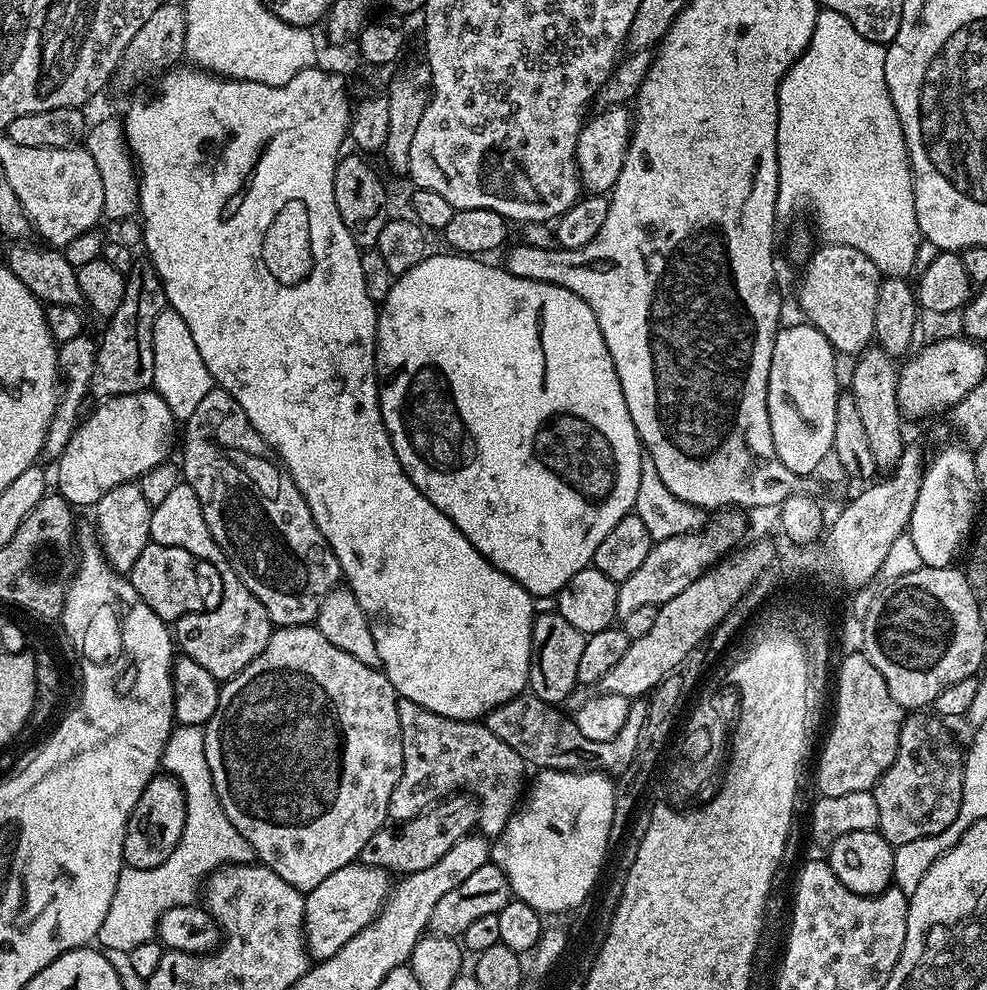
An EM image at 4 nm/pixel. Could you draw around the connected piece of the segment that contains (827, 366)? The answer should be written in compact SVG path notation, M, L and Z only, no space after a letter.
M807 322L781 327L774 338L774 350L770 358L768 379L768 417L770 434L774 438L774 450L782 458L782 466L797 478L811 477L818 462L832 450L834 442L834 414L842 385L836 381L838 353L830 346L826 334Z

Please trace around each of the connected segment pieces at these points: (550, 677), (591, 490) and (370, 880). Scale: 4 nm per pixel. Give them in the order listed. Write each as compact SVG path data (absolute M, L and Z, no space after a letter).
M559 611L542 613L532 621L532 657L530 658L530 674L528 688L531 695L537 696L542 702L553 706L560 706L578 688L578 661L582 659L582 646L586 639L585 633L580 632L566 618L560 616Z
M447 254L448 256L425 255L418 266L406 270L406 274L395 277L390 286L389 293L386 294L383 303L379 305L378 315L376 318L376 384L380 387L380 413L384 419L384 425L388 431L390 442L394 446L394 454L402 466L402 470L414 482L417 490L425 496L430 503L437 508L462 534L476 547L486 559L491 562L495 568L502 570L510 578L519 582L527 592L532 593L533 597L540 595L557 595L578 574L578 570L589 567L594 558L594 550L598 550L598 545L622 518L629 515L635 506L635 498L638 495L640 466L642 459L642 445L640 436L636 432L634 422L630 418L630 410L626 410L626 398L622 394L622 386L618 382L618 370L614 370L614 362L610 358L610 350L606 346L606 338L602 338L602 330L598 326L598 318L594 318L594 310L586 306L585 300L578 298L570 290L566 290L557 284L547 284L541 280L531 280L530 278L518 278L514 274L507 272L503 266L496 268L492 264L483 264L483 259L475 256L466 256L463 254Z
M359 862L342 866L342 870L334 870L334 874L329 874L319 886L314 886L314 890L307 892L304 898L304 946L308 949L309 957L319 962L338 954L338 950L342 950L342 946L346 946L346 942L358 934L358 930L366 930L372 919L384 909L393 887L393 877L385 869Z

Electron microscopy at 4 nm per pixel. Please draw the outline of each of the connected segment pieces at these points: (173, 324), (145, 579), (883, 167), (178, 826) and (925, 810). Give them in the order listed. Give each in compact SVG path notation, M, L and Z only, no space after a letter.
M165 306L154 318L154 378L152 388L160 395L162 402L170 406L170 414L178 422L186 422L194 409L210 394L214 381L210 370L206 370L206 362L202 362L202 354L198 354L198 345L194 342L190 329L182 314L178 314Z
M148 543L146 550L138 554L138 562L134 562L130 573L130 583L134 590L166 622L174 622L191 612L205 611L204 596L200 593L200 576L196 573L198 561L186 550L178 546L162 546Z
M824 8L824 9L823 9L823 11L821 11L821 12L820 12L820 13L819 13L819 15L817 15L817 17L816 17L816 25L815 25L815 26L814 26L814 34L813 34L813 35L812 35L812 37L811 37L811 38L810 38L810 42L809 42L809 43L808 43L808 45L807 45L807 46L806 46L806 50L805 50L805 51L804 51L804 53L802 53L802 55L800 55L800 56L799 56L799 58L797 58L797 59L796 59L796 61L794 61L794 63L792 63L792 65L791 65L791 66L790 66L790 70L789 70L789 71L788 71L788 73L787 73L787 74L785 74L785 76L784 76L784 77L783 77L783 78L782 78L782 82L781 82L781 83L780 83L780 89L779 89L779 90L778 90L778 138L777 138L777 139L776 139L776 145L777 145L777 146L778 146L778 198L777 198L777 199L776 199L776 219L777 219L777 221L780 221L780 222L784 222L784 220L792 220L792 219L794 219L794 218L795 218L795 216L796 216L796 215L798 215L798 214L799 214L799 212L812 212L812 220L813 220L813 222L814 222L814 223L816 223L816 228L817 228L817 229L816 229L816 228L815 228L815 231L816 231L816 232L817 232L817 233L818 233L818 236L819 236L819 232L818 232L818 231L820 231L820 236L821 236L821 238L822 238L822 239L821 239L821 241L824 241L824 242L827 242L827 243L830 243L830 244L841 244L841 245L842 245L842 246L854 246L854 250L862 250L862 254L866 254L866 258L870 258L870 262L874 262L874 266L878 266L878 270L879 270L879 271L880 271L880 273L881 273L881 274L883 274L883 275L884 275L884 276L903 276L903 277L905 277L905 278L908 278L908 277L911 277L911 275L910 275L910 274L911 274L911 272L912 272L912 275L913 275L913 272L914 272L914 269L915 269L915 268L916 268L916 262L915 262L915 255L916 255L916 254L918 254L918 248L919 248L919 246L920 246L920 243L921 243L921 241L922 241L922 237L921 237L921 234L920 234L920 227L919 227L919 226L918 226L918 218L917 218L917 217L916 217L916 215L915 215L915 214L914 214L914 186L913 186L913 185L912 185L912 167L911 167L911 166L910 166L910 162L909 162L909 161L908 161L908 147L907 147L907 146L906 146L906 142L905 142L905 141L904 141L904 135L903 135L903 134L902 134L902 126L901 126L901 125L900 125L900 119L899 119L899 118L898 118L898 114L897 114L897 113L896 113L896 111L895 111L895 110L894 110L894 102L893 102L893 101L892 101L892 99L891 99L891 98L890 98L890 94L889 94L889 93L888 93L888 87L887 87L887 86L886 86L886 48L885 48L885 45L882 45L882 44L871 44L871 43L870 43L870 41L869 41L869 40L867 40L867 39L866 39L866 38L862 38L862 34L858 34L858 30L854 30L854 26L853 26L853 25L852 25L852 23L851 23L851 22L849 22L849 21L848 21L848 19L847 19L847 18L846 18L846 17L845 17L845 16L843 16L843 15L842 15L842 14L838 14L838 13L837 13L837 12L835 12L835 11L834 11L834 10L830 10L830 9L829 9L829 8Z
M168 774L153 776L146 790L142 790L124 831L125 865L128 868L153 868L166 862L174 846L178 846L178 838L182 838L185 822L186 806L179 782Z
M916 710L905 715L898 738L898 754L872 792L878 802L879 833L895 846L946 830L962 802L965 757L945 721Z

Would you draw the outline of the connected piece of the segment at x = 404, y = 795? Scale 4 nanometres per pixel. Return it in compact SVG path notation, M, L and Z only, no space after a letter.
M403 698L397 699L396 705L398 726L402 730L402 778L398 778L394 794L390 794L388 820L392 822L409 820L463 790L478 801L479 831L489 838L504 835L504 828L516 811L522 799L522 789L526 784L524 759L514 750L510 750L510 746L506 746L506 742L502 742L498 734L490 731L487 723L446 718L442 714L434 714L434 710L426 710L426 706L418 706L418 702L410 702Z

